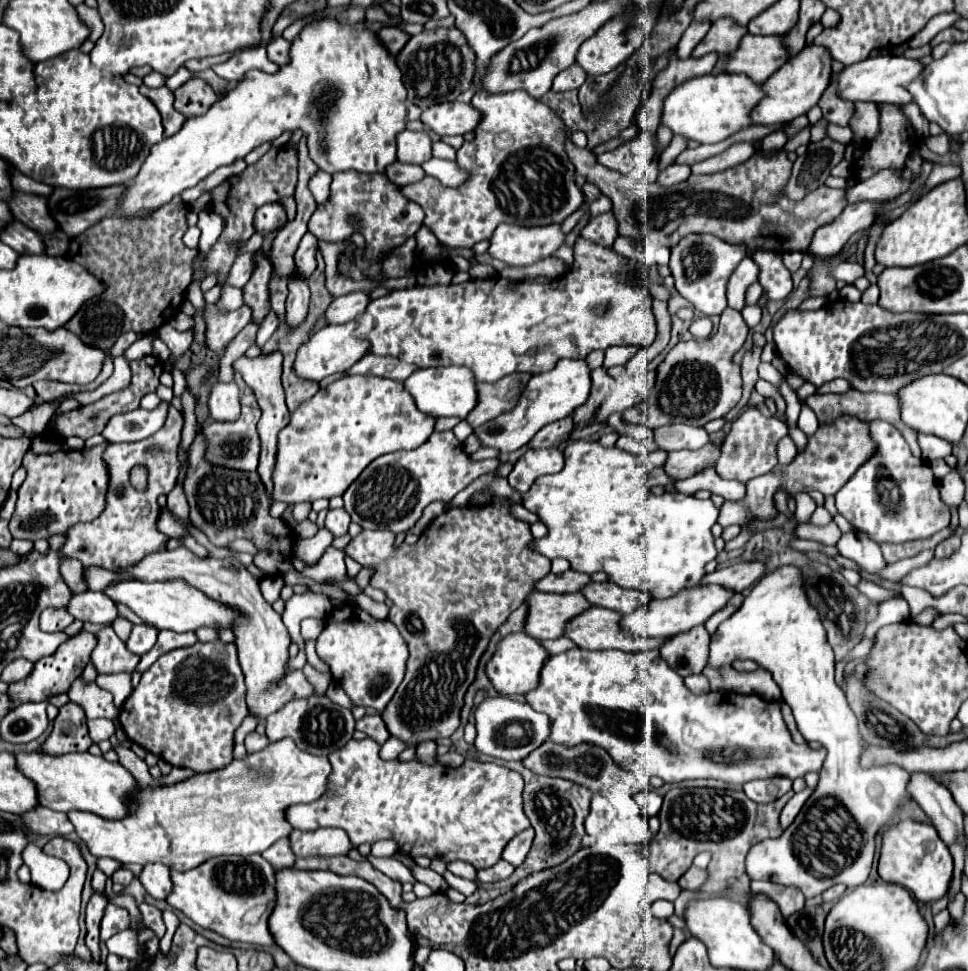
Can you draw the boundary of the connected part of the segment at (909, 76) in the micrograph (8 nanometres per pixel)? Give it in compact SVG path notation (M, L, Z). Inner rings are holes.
M879 55L869 57L865 61L859 61L855 65L849 65L843 69L843 73L837 77L839 95L847 101L873 101L873 103L895 103L905 105L911 103L913 97L907 91L907 85L921 75L925 65L919 59L907 59L901 55Z

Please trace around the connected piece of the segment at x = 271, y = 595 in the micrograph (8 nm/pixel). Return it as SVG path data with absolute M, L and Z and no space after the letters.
M271 575L271 577L265 577L261 581L261 593L265 597L267 603L275 603L279 599L279 591L283 587L283 579L279 575Z

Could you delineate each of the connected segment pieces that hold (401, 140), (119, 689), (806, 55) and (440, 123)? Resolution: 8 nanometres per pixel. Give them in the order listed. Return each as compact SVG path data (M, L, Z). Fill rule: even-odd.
M401 131L397 135L397 159L401 163L421 165L431 159L431 139L425 131Z
M101 673L97 675L97 685L109 691L115 699L115 705L121 708L125 699L131 695L131 673Z
M821 45L803 47L793 59L789 59L779 71L775 71L763 83L763 91L767 95L751 113L753 123L755 125L773 125L773 123L793 121L795 117L799 117L799 115L807 113L811 107L815 107L831 81L831 61L833 61L833 57L827 47L821 47Z
M451 101L425 109L421 121L439 135L465 135L477 129L481 113L471 103Z

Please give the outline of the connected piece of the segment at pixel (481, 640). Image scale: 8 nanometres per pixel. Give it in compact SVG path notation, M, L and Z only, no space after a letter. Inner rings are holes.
M499 501L491 505L449 507L427 525L419 541L411 547L403 543L393 549L395 533L389 531L361 531L349 541L345 553L361 565L375 567L371 585L383 589L393 601L389 619L409 645L405 679L381 713L391 737L401 739L407 747L417 747L423 741L451 737L461 725L463 697L475 681L479 659L493 633L501 623L505 623L509 613L527 599L527 595L535 589L535 583L551 570L549 559L529 551L531 539L529 523L513 517L507 501Z

